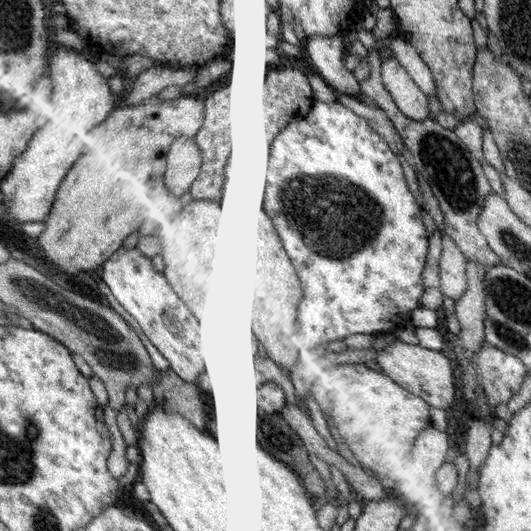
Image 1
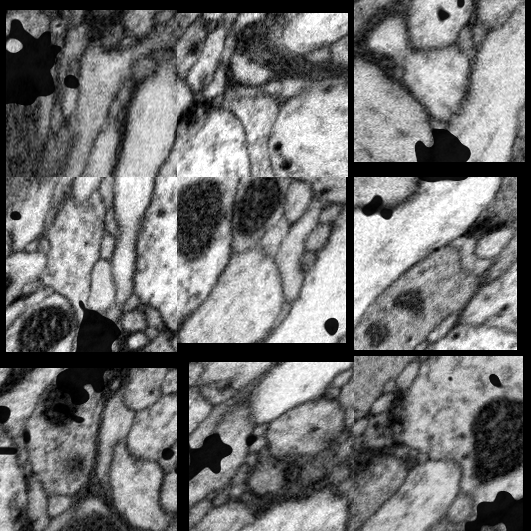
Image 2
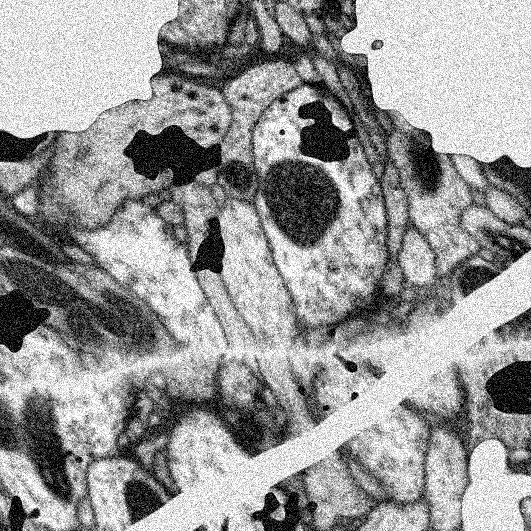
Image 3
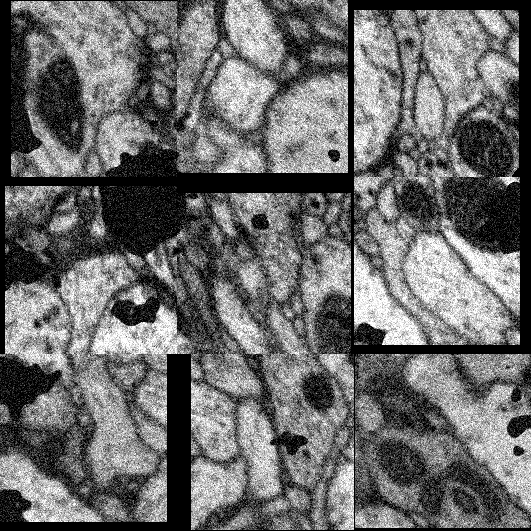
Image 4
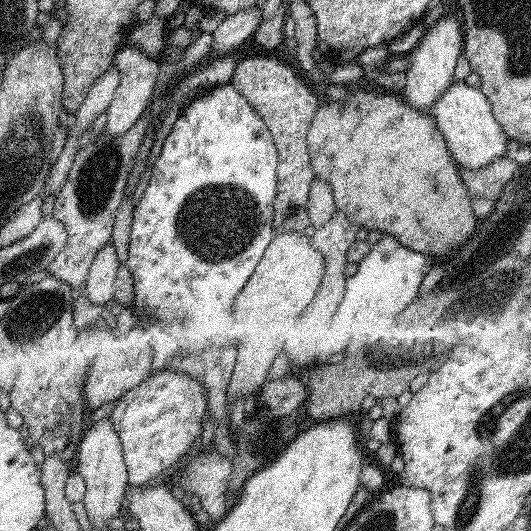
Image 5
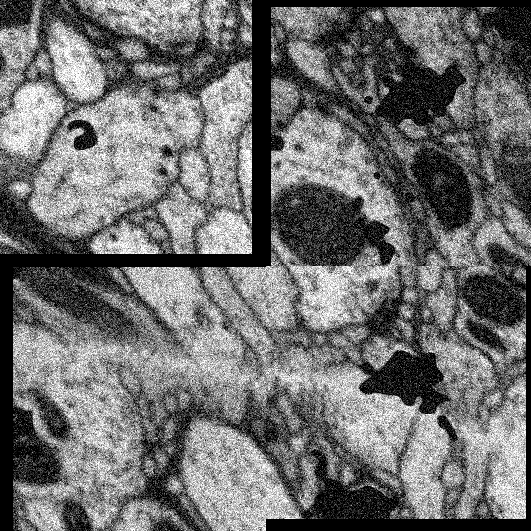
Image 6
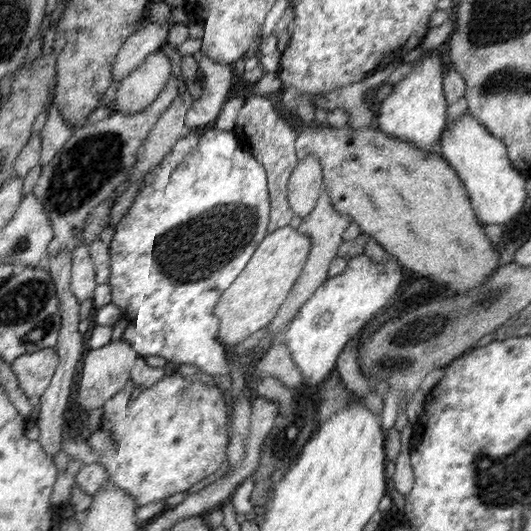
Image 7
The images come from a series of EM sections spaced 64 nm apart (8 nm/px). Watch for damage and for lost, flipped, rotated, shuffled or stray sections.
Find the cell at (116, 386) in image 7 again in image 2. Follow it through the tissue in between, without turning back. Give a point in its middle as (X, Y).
(143, 389)

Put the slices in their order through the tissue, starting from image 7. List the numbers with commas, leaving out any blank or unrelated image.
7, 1, 6, 5, 3, 4, 2

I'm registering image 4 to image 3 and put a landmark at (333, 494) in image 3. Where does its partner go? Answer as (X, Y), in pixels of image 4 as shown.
(117, 458)

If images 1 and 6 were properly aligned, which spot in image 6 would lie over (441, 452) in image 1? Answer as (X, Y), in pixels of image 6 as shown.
(441, 448)

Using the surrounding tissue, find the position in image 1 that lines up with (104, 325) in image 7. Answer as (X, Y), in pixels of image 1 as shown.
(429, 329)

